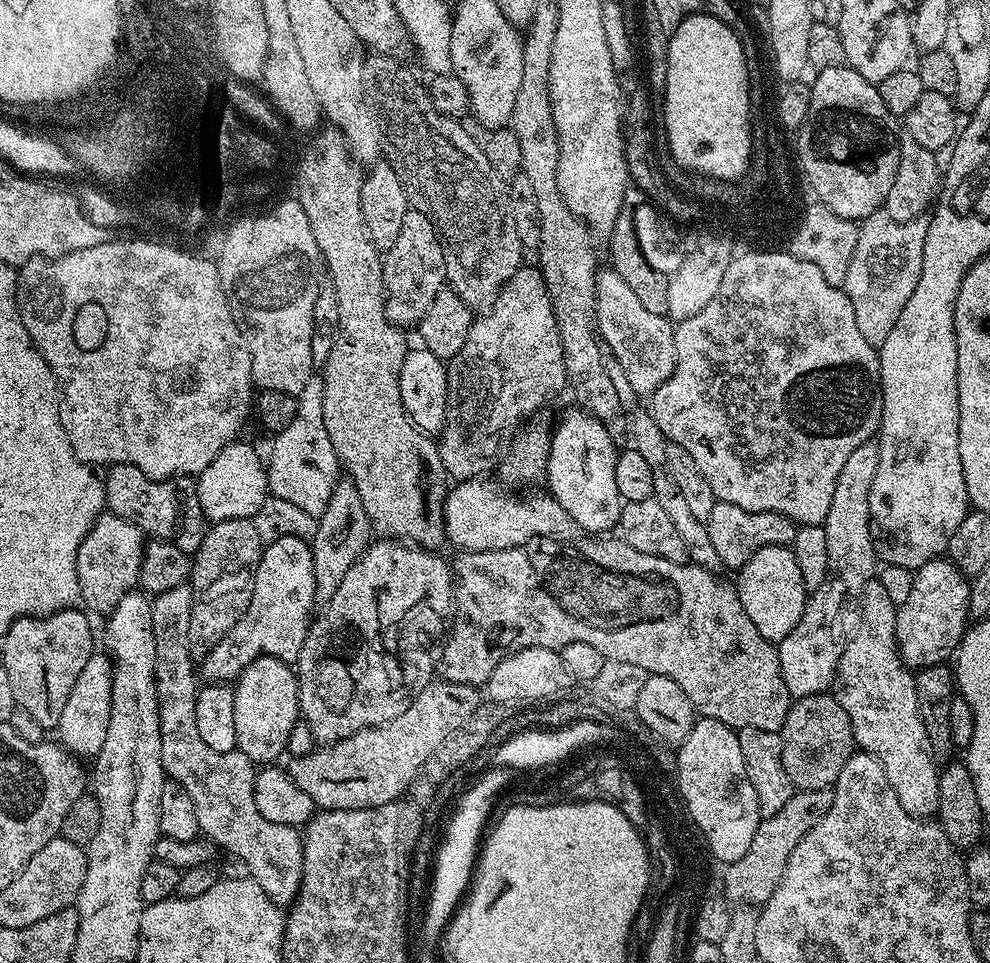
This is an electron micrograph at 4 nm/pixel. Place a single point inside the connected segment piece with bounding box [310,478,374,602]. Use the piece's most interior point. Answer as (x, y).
(344, 530)

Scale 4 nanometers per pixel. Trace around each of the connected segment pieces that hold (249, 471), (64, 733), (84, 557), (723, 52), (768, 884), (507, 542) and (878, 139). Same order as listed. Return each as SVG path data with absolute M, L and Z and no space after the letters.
M240 443L227 444L218 458L214 458L214 462L201 471L196 480L198 502L209 521L253 518L270 495L265 461L250 445Z
M93 654L82 674L78 674L78 682L74 682L74 690L70 690L70 698L66 698L66 706L62 710L62 718L58 725L59 743L77 758L95 758L102 750L102 742L106 742L106 726L112 713L112 661L107 655Z
M105 511L92 523L82 546L78 546L76 563L80 599L89 613L107 614L114 611L124 595L139 585L145 543L146 534L138 525L110 511Z
M699 12L696 16L686 17L676 29L674 29L667 37L668 48L666 55L668 61L668 69L666 70L664 80L664 105L662 109L662 125L669 138L669 146L674 159L690 173L697 176L707 176L714 180L738 181L748 169L752 156L752 130L751 130L751 95L748 93L748 74L747 74L747 58L745 41L730 26L726 26L718 18L707 16Z
M832 788L796 790L790 802L786 802L778 814L763 817L758 830L754 830L754 839L750 841L746 854L723 869L723 895L736 906L763 906L770 894L774 894L786 870L786 862L790 862L790 854L794 854L794 846L798 846L798 842L802 842L802 838L806 838L806 834L810 834L810 830L814 830L822 818L826 818L826 810L830 810L831 801Z
M477 478L459 481L449 491L444 502L444 534L447 543L460 552L482 550L506 550L522 548L533 543L535 536L559 538L568 542L577 531L576 523L558 506L551 494L543 491L533 496L515 496L492 478Z
M822 68L815 75L816 81L810 84L810 110L806 110L806 122L802 122L795 133L796 156L809 186L816 191L815 199L834 210L834 214L859 222L883 209L886 194L890 194L890 186L894 186L900 157L898 120L886 110L879 87L852 68Z

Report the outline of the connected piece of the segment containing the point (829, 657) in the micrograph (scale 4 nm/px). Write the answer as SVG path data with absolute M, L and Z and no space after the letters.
M875 439L862 442L862 446L858 446L858 450L854 450L854 454L850 454L850 458L846 458L846 462L842 465L842 474L838 474L838 483L834 485L834 498L830 501L830 514L826 514L824 519L824 529L826 530L826 566L828 574L824 577L822 586L811 589L806 606L802 610L802 618L798 618L798 626L794 626L794 630L790 630L790 634L786 634L786 638L779 641L780 649L780 665L782 666L782 682L786 682L786 690L788 695L793 698L801 696L809 696L810 694L818 694L819 692L828 692L832 687L832 682L836 678L836 667L842 658L842 650L846 650L848 639L856 632L856 627L860 625L860 600L864 596L866 586L877 575L878 557L876 555L876 547L872 541L872 519L870 518L870 486L874 486L874 474L878 474L878 450L879 443Z

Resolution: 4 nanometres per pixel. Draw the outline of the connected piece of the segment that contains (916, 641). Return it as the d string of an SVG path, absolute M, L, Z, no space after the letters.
M937 558L926 562L921 568L915 569L914 587L910 590L910 595L906 597L906 602L902 602L896 609L896 651L900 654L900 659L908 665L909 669L919 670L929 668L935 664L942 664L951 661L956 655L956 647L960 644L965 632L970 627L970 594L972 585L969 577L958 570L951 560L947 558Z

